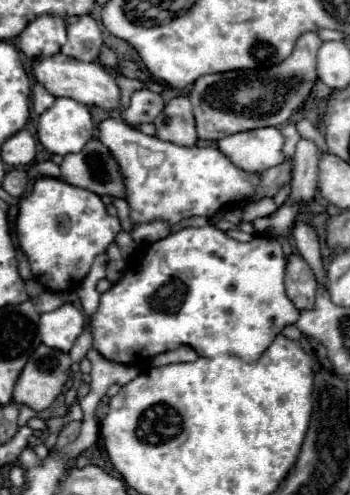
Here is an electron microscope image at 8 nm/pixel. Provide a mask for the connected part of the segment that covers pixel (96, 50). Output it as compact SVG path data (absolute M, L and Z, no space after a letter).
M80 16L76 24L68 26L68 40L62 46L62 54L76 60L92 62L98 58L102 44L104 40L96 20L90 16Z

